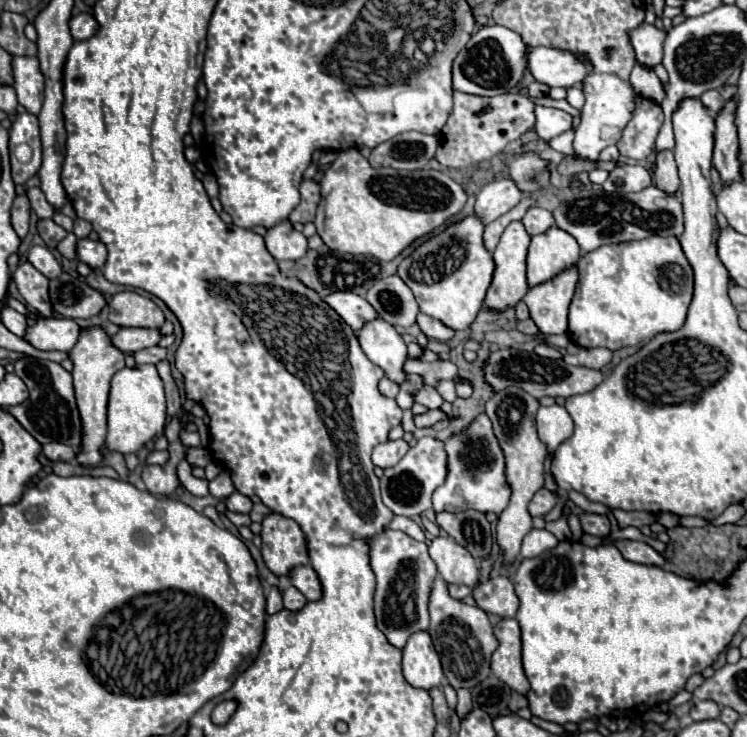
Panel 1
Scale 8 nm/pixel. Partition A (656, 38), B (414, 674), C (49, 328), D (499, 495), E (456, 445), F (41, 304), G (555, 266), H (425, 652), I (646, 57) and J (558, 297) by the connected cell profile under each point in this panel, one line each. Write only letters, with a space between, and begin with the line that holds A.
A I
B H
C
D E
F
G
J

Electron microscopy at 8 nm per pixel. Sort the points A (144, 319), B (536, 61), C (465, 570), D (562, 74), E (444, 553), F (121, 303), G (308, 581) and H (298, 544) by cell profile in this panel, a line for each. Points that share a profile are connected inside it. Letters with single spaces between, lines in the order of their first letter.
A F
B D
C E
G
H

